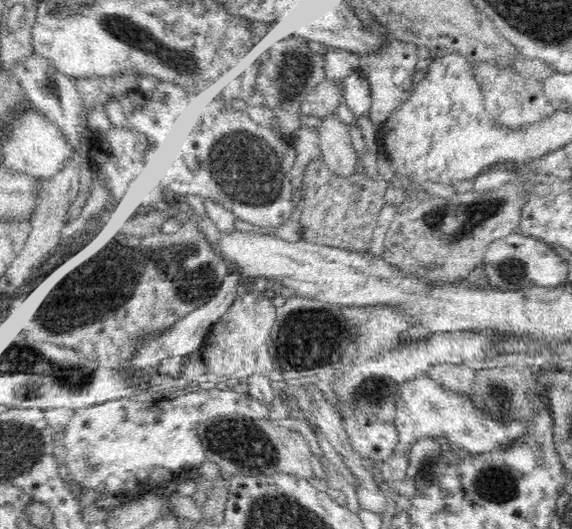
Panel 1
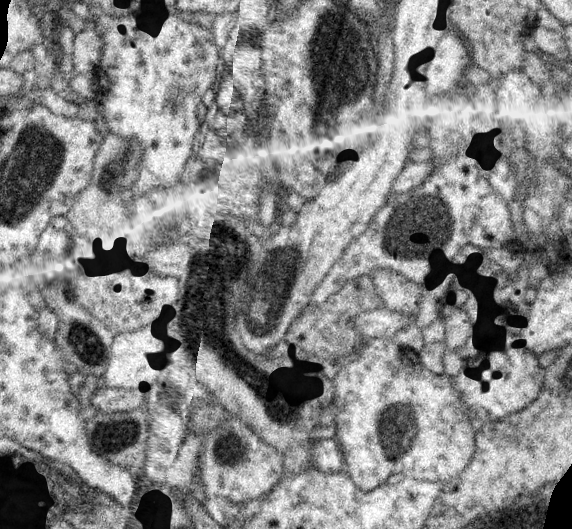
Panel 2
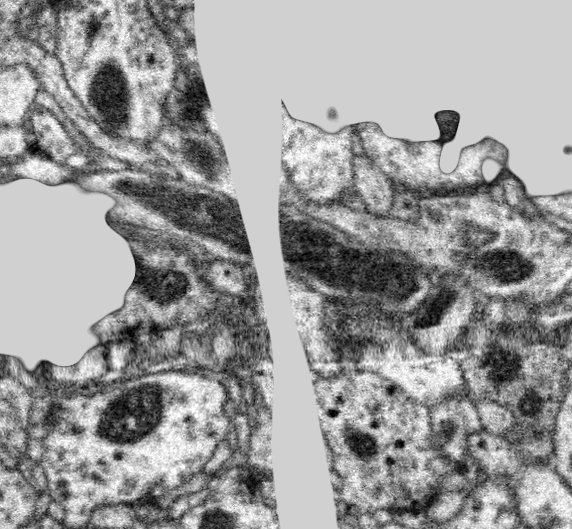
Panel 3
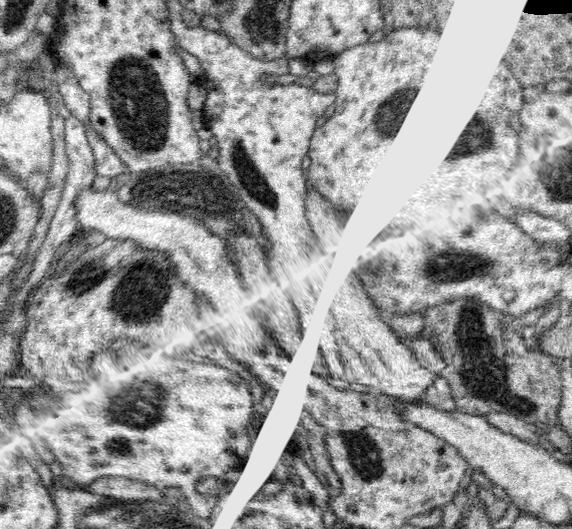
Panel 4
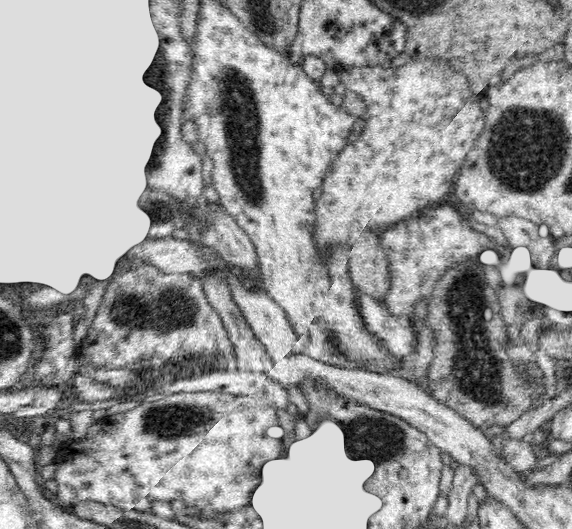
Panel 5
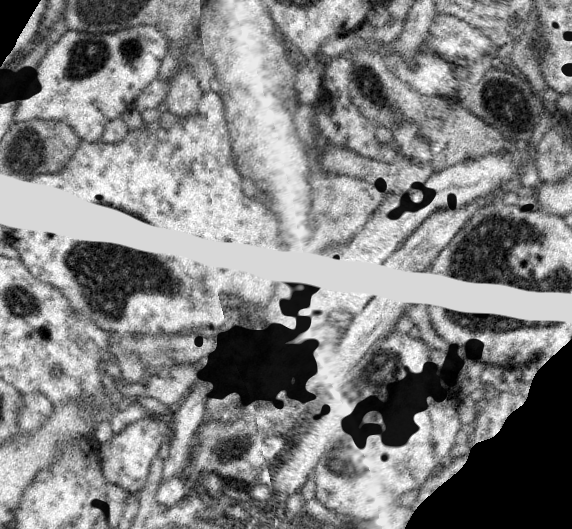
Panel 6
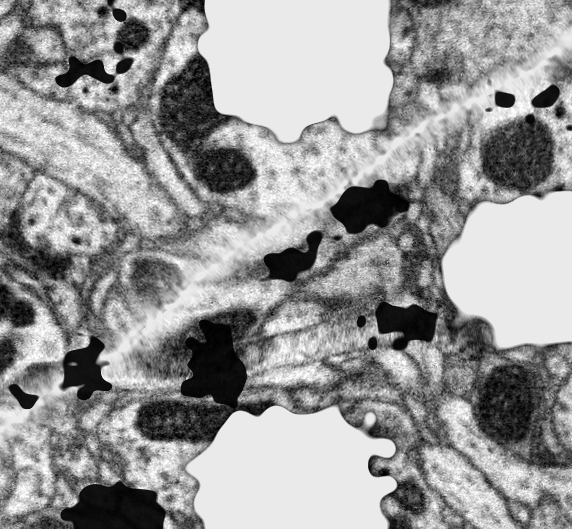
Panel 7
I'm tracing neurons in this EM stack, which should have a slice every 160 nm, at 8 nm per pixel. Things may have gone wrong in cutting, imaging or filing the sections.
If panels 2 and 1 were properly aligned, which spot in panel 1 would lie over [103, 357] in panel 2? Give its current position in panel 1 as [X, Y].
[435, 438]

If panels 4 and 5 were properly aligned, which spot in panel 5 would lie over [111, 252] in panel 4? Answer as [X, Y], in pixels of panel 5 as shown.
[134, 277]

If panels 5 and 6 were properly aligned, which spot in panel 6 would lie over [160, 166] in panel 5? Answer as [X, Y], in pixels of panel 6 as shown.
[138, 354]

